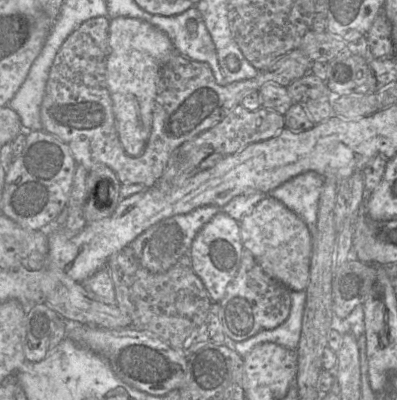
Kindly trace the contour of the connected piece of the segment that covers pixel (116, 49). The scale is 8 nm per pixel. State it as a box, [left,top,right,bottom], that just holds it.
[107,17,178,156]

